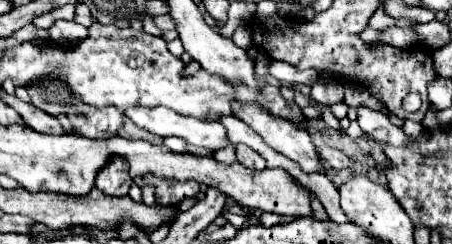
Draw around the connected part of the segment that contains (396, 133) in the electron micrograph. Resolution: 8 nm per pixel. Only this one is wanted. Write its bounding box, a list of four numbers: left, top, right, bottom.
[357,106,409,146]

